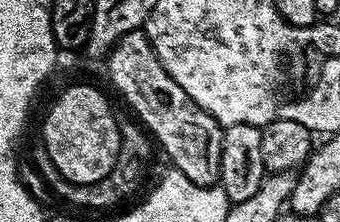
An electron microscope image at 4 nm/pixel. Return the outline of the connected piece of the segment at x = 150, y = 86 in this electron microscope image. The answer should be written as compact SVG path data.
M146 31L125 34L111 49L105 63L116 90L131 103L130 111L138 117L154 143L163 147L173 168L197 186L210 188L218 185L224 129L205 110L197 107L177 82L173 82L165 66L161 66Z

